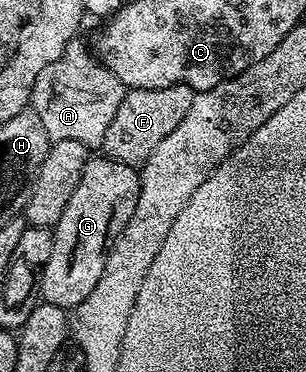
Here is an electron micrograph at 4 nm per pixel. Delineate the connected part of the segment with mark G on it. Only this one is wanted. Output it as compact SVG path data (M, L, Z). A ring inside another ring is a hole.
M107 156L89 157L86 168L82 172L82 180L78 180L78 188L74 188L74 196L66 203L66 212L56 222L52 230L54 248L50 251L50 261L40 277L40 296L43 301L71 311L90 292L94 292L94 284L102 277L102 268L106 268L106 256L112 249L112 241L126 228L130 216L134 216L134 208L138 204L140 191L140 170L135 166L127 166Z

